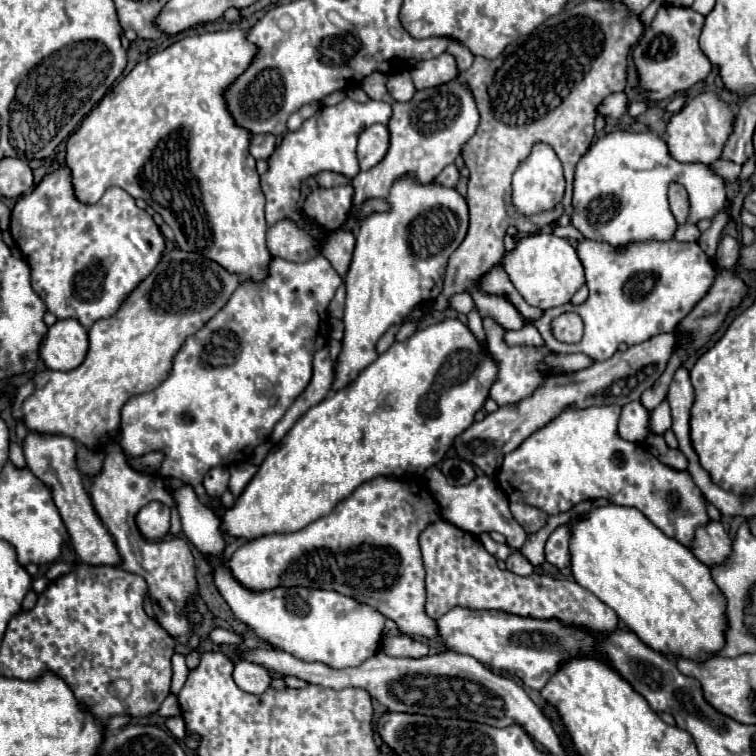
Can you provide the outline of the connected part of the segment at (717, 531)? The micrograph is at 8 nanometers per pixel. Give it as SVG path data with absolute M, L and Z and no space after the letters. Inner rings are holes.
M709 522L697 530L691 552L707 566L721 566L731 556L733 544L721 522Z

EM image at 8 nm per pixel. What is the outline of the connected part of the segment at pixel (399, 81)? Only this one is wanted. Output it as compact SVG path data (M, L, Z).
M409 72L389 74L387 90L393 96L393 100L397 100L397 102L409 102L413 98L413 94L415 94L415 86L413 86L411 74Z

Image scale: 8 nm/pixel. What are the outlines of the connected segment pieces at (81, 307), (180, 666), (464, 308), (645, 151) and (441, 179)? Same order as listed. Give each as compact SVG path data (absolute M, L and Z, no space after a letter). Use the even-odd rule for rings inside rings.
M65 168L55 170L37 184L29 196L17 200L11 212L9 232L31 266L33 290L41 296L47 310L59 320L75 318L85 328L93 326L93 322L101 318L109 318L125 300L125 294L129 294L129 290L133 290L133 286L137 286L137 282L157 266L165 248L165 238L153 218L145 210L137 208L135 200L125 190L109 188L97 204L85 206L73 198L69 170Z
M175 652L173 654L173 684L171 684L171 692L177 694L181 690L181 686L185 684L185 678L187 678L189 670L185 666L185 656Z
M457 294L457 296L451 298L451 306L453 306L457 312L461 312L461 314L467 316L467 314L475 308L475 302L473 302L471 294Z
M611 132L599 138L581 158L575 170L573 184L573 214L571 224L589 240L605 242L611 246L631 244L631 242L669 242L679 228L675 216L671 214L667 190L673 182L679 182L689 192L691 212L687 216L689 224L697 224L703 218L713 218L725 206L725 180L709 170L705 164L679 164L669 156L665 142L651 132Z
M449 164L447 168L443 168L443 172L435 178L437 184L447 186L447 188L453 188L457 184L457 180L459 180L459 170L453 164Z

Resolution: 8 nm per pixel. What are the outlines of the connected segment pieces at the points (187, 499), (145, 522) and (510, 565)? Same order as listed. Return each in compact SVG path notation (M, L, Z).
M191 486L179 488L175 494L177 510L181 514L185 536L203 554L221 554L225 548L223 532L219 528L219 516L209 510L193 492Z
M149 502L143 506L135 516L141 536L147 540L161 540L169 532L169 514L169 506L161 502Z
M515 552L507 558L507 570L517 576L531 576L535 572L535 568L519 552Z

